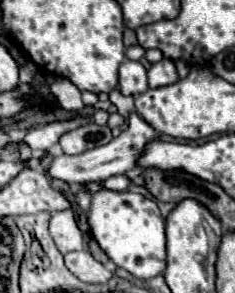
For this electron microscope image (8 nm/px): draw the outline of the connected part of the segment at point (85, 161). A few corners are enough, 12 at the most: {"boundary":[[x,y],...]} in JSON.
{"boundary":[[135,111],[107,149],[57,155],[49,177],[105,181],[135,167],[155,131]]}

